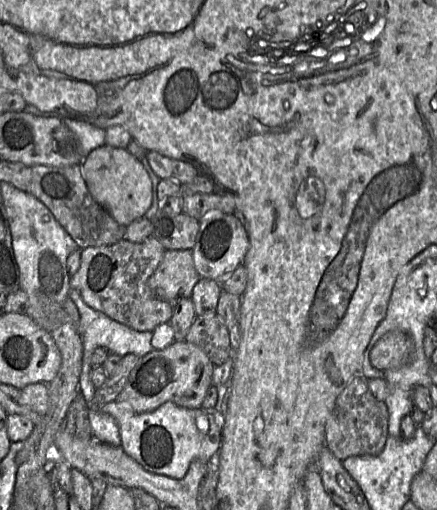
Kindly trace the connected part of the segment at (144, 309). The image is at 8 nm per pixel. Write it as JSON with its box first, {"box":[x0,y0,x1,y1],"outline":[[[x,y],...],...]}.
{"box":[70,236,174,332],"outline":[[[152,236],[142,243],[122,239],[111,245],[83,248],[80,251],[80,268],[70,277],[71,289],[77,290],[88,306],[111,319],[139,332],[153,332],[160,324],[168,323],[173,313],[174,304],[156,297],[148,286],[148,279],[162,261],[165,251],[163,245]]]}

